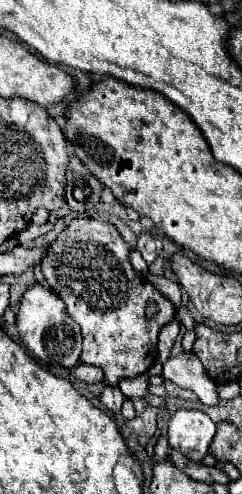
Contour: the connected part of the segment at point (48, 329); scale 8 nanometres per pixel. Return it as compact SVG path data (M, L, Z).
M42 285L30 287L22 299L16 315L16 329L20 343L26 347L28 355L32 355L42 367L52 369L56 375L68 375L80 359L82 353L82 337L78 323L68 315L64 301L54 295L50 289Z

